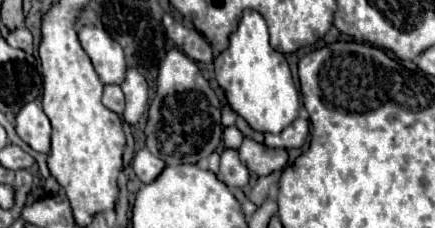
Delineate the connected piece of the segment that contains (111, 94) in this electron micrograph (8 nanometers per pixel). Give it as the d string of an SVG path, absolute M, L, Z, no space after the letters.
M105 86L105 92L103 92L103 104L113 110L115 114L121 116L123 108L125 108L125 96L123 96L123 90L119 86Z

